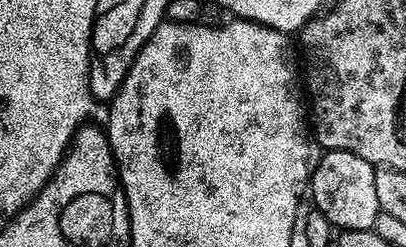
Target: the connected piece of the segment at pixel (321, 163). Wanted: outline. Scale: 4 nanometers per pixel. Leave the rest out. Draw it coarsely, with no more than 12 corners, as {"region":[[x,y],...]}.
{"region":[[324,151],[310,199],[333,228],[372,230],[377,168]]}

